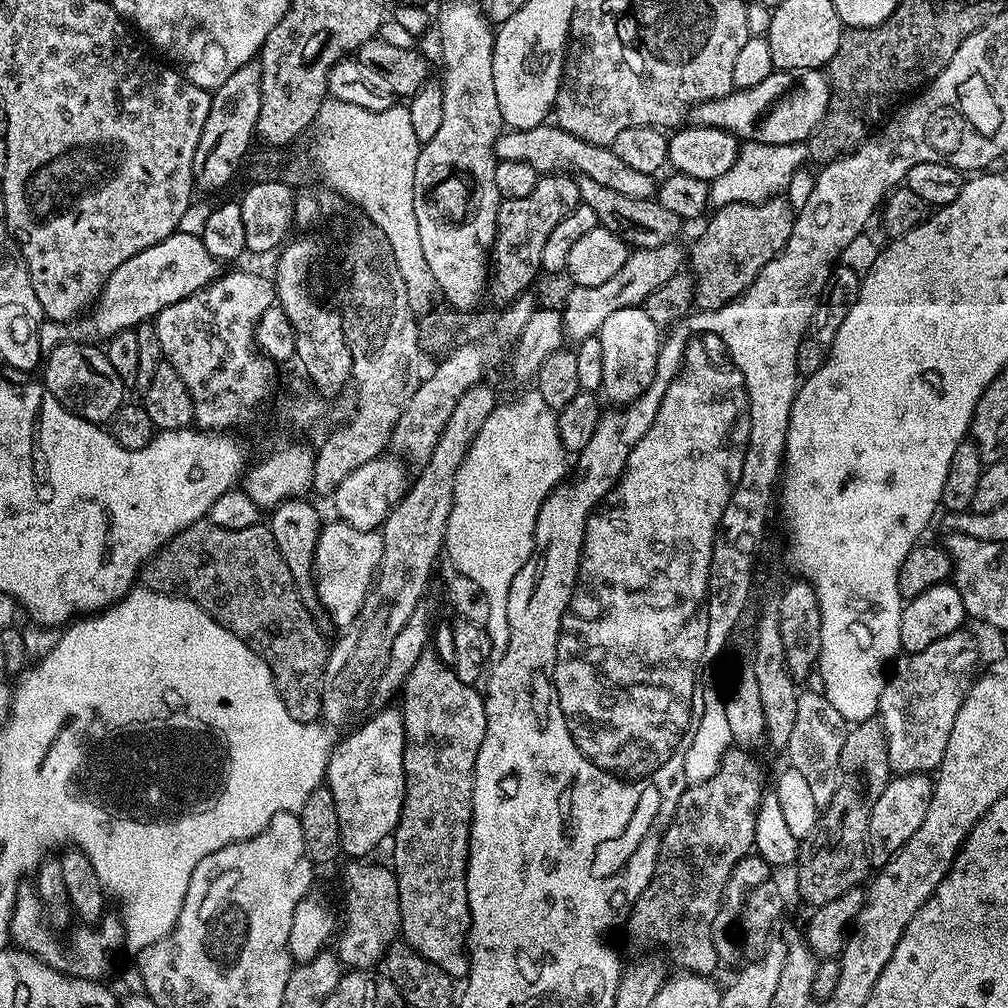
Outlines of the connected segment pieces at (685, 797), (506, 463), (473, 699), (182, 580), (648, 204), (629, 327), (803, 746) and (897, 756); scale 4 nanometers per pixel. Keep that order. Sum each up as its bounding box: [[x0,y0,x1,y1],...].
[[626,746,766,975],[443,390,566,661],[391,650,486,978],[142,518,330,724],[575,176,682,249],[599,306,662,406],[784,689,849,808],[878,630,980,774]]

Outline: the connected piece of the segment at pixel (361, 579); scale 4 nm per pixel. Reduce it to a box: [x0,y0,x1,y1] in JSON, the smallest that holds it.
[312,523,384,630]

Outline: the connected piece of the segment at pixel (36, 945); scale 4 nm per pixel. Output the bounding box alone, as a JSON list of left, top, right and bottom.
[8,886,125,981]

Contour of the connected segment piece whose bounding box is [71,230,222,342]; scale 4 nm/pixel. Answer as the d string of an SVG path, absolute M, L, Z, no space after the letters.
M177 230L162 242L122 262L122 266L118 266L118 270L104 283L90 314L71 325L76 335L73 337L80 342L107 342L114 334L151 321L162 310L166 310L166 306L182 302L182 298L202 290L221 275L221 261L216 260L210 250L206 250L195 231L184 231Z

